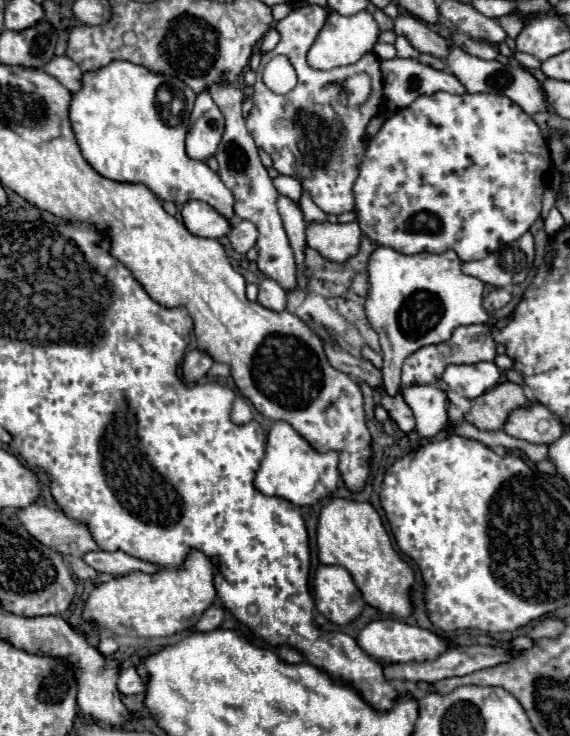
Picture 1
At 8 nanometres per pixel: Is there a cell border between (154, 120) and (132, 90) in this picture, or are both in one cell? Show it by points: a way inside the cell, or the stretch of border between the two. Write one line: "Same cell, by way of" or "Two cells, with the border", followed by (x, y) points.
Same cell, by way of (141, 103)

